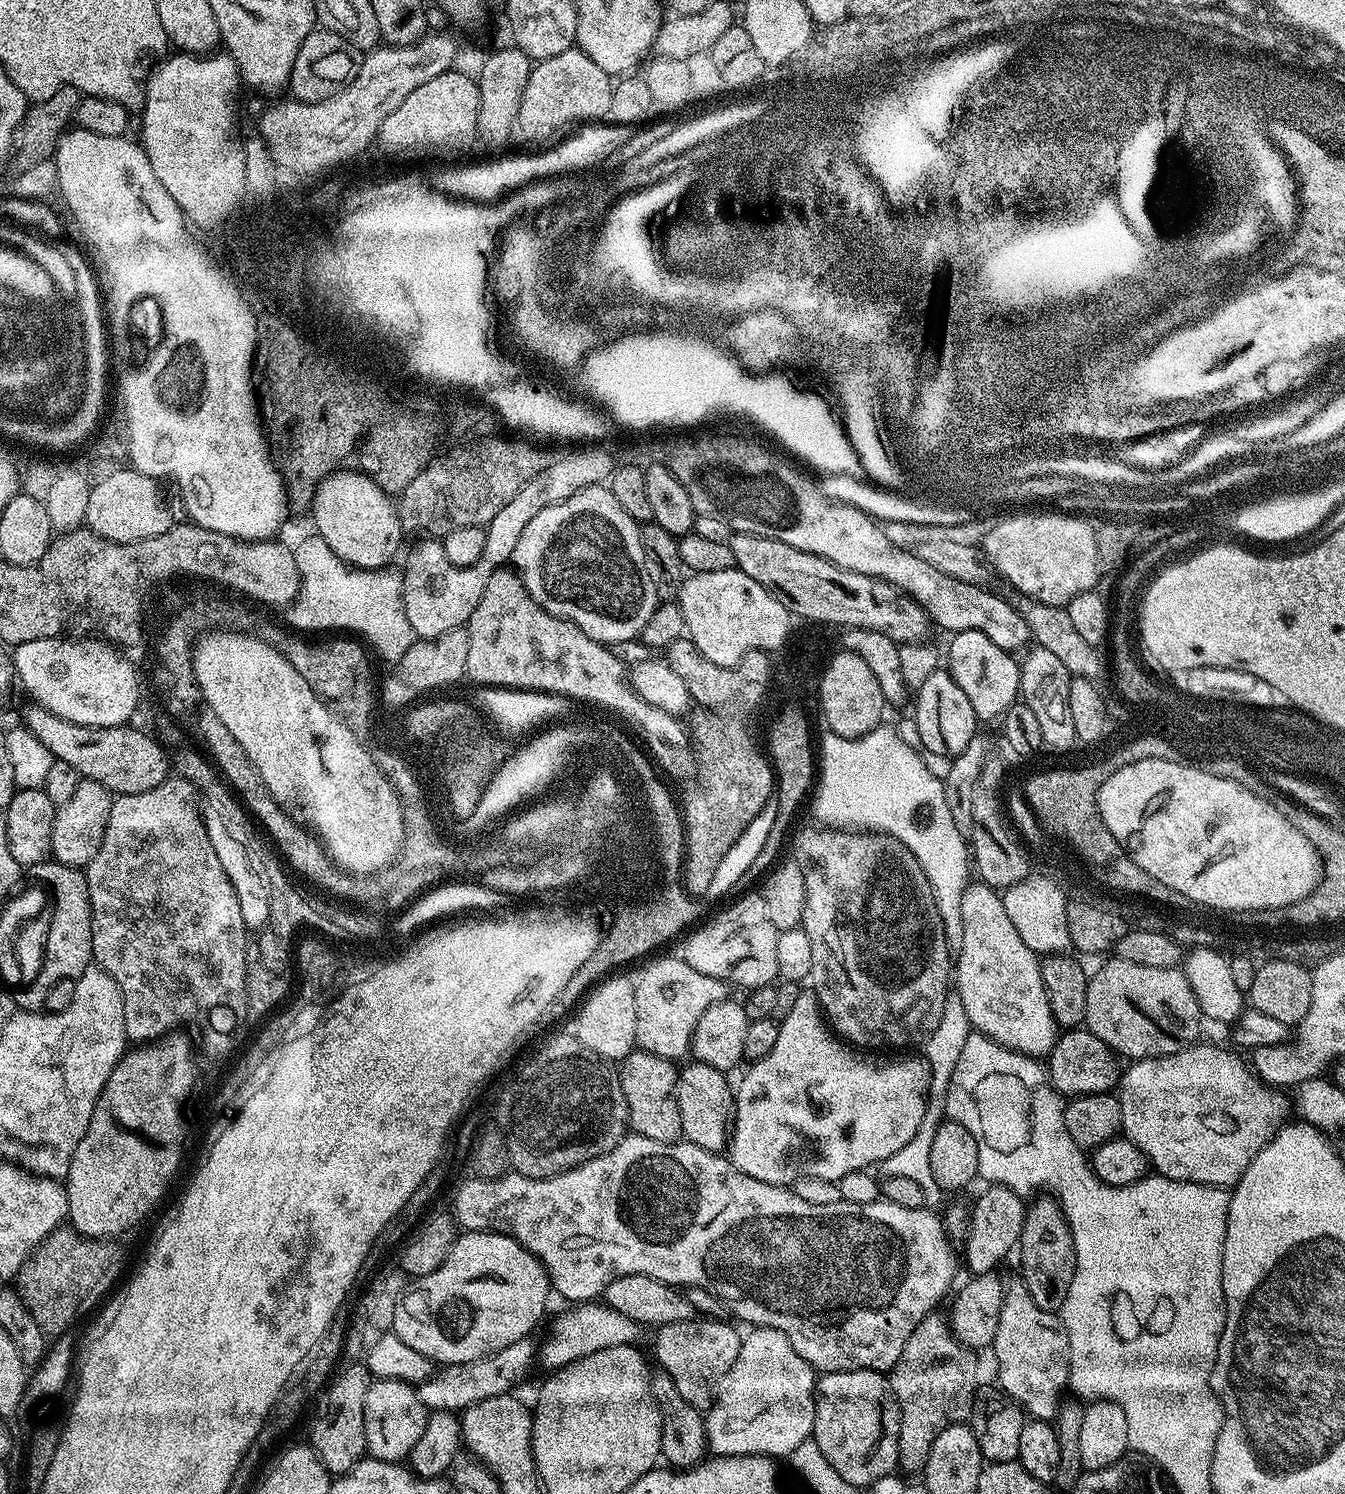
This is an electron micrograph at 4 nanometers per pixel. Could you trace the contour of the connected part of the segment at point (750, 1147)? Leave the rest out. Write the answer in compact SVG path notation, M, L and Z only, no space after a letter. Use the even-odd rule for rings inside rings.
M807 990L801 996L796 996L792 1000L792 1005L788 1008L784 1020L779 1021L778 1042L766 1058L755 1061L752 1068L740 1080L740 1088L734 1092L734 1127L730 1132L730 1159L732 1167L750 1174L750 1178L758 1178L762 1182L771 1184L783 1184L785 1186L795 1185L798 1178L803 1176L813 1176L814 1178L826 1178L827 1180L838 1181L850 1171L862 1171L871 1169L879 1165L880 1161L890 1158L890 1154L898 1154L914 1134L918 1134L918 1125L922 1123L922 1114L926 1114L926 1102L928 1101L928 1091L930 1090L930 1078L932 1071L928 1061L923 1055L908 1056L905 1060L879 1060L879 1055L868 1050L861 1050L840 1039L832 1031L824 1014L820 1010L820 1003L816 1001L815 991Z

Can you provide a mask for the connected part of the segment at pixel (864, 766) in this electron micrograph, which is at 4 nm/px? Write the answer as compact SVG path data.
M887 726L870 730L856 740L844 740L840 736L824 734L818 740L818 783L811 797L812 812L823 825L837 830L871 830L876 834L892 836L907 846L914 858L918 858L922 870L926 870L926 878L930 878L930 886L939 904L949 945L958 946L964 933L962 900L970 883L970 844L958 830L958 826L954 826L954 818L950 818L944 782L934 778L934 774L926 770L923 755L913 748L894 729Z

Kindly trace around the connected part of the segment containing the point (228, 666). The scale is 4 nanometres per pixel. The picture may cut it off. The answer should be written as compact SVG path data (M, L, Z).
M214 638L200 643L200 649L192 653L192 662L196 684L200 688L203 703L208 703L205 705L222 720L222 724L230 730L230 734L234 736L239 746L242 746L242 750L249 756L249 760L260 771L269 792L277 803L287 806L289 809L297 808L300 811L299 819L301 821L310 822L316 826L315 831L323 840L327 851L345 872L350 873L354 868L376 868L376 864L384 864L384 860L388 860L388 856L392 856L392 848L396 848L396 840L400 840L400 812L396 809L396 800L392 800L390 786L384 784L384 780L380 776L376 776L376 768L372 768L372 760L368 760L368 756L364 756L364 752L360 752L355 731L339 715L336 717L328 710L329 705L316 696L314 690L310 688L310 683L298 674L298 670L279 652L278 648L268 642L258 646L255 642L242 638Z

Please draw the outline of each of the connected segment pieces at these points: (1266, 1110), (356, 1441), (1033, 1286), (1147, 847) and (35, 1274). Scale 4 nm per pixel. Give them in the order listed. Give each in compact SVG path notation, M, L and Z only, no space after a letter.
M1197 1042L1190 1045L1189 1048L1178 1050L1178 1054L1166 1054L1158 1058L1145 1058L1145 1060L1137 1060L1129 1063L1123 1069L1118 1085L1118 1095L1120 1097L1120 1127L1123 1135L1127 1139L1134 1142L1134 1146L1138 1146L1138 1150L1142 1150L1148 1155L1148 1163L1159 1175L1170 1178L1171 1180L1181 1180L1182 1182L1194 1182L1195 1184L1215 1184L1217 1188L1228 1188L1235 1186L1242 1178L1242 1174L1246 1174L1246 1170L1250 1166L1250 1162L1254 1162L1254 1158L1260 1151L1267 1146L1276 1135L1276 1132L1289 1119L1290 1116L1290 1100L1283 1096L1279 1087L1265 1083L1250 1067L1249 1061L1239 1056L1239 1051L1231 1052L1228 1048L1219 1048L1216 1044L1204 1044L1205 1042Z
M363 1363L352 1364L349 1368L344 1368L340 1373L335 1373L336 1381L328 1388L328 1393L320 1400L320 1405L316 1408L316 1417L312 1420L312 1441L310 1447L322 1462L322 1466L330 1474L348 1472L359 1460L366 1456L366 1430L364 1429L364 1415L362 1406L366 1406L366 1390L370 1390L373 1382L373 1375L368 1371Z
M1048 1194L1041 1196L1044 1196L1041 1200L1033 1199L1027 1205L1024 1214L1018 1245L1019 1275L1026 1290L1030 1290L1030 1298L1034 1298L1034 1302L1038 1302L1042 1310L1059 1313L1062 1302L1066 1302L1066 1290L1070 1290L1070 1282L1076 1273L1076 1251L1068 1219L1060 1209L1060 1201Z
M1150 758L1146 761L1134 762L1123 766L1116 773L1106 778L1102 788L1098 790L1097 808L1101 812L1106 828L1114 834L1114 838L1123 847L1123 851L1132 858L1138 866L1142 866L1149 874L1151 881L1161 884L1169 893L1177 892L1192 899L1196 903L1219 910L1223 913L1266 911L1270 908L1288 907L1299 900L1305 900L1322 879L1322 861L1319 852L1294 825L1280 814L1269 801L1264 801L1258 792L1253 792L1237 781L1216 777L1214 774L1195 769L1194 766L1182 765L1177 761L1164 761Z
M61 1226L28 1255L14 1277L14 1287L45 1334L69 1331L83 1312L95 1309L113 1291L112 1283L119 1278L124 1264L116 1244L112 1238L83 1236L71 1226Z

